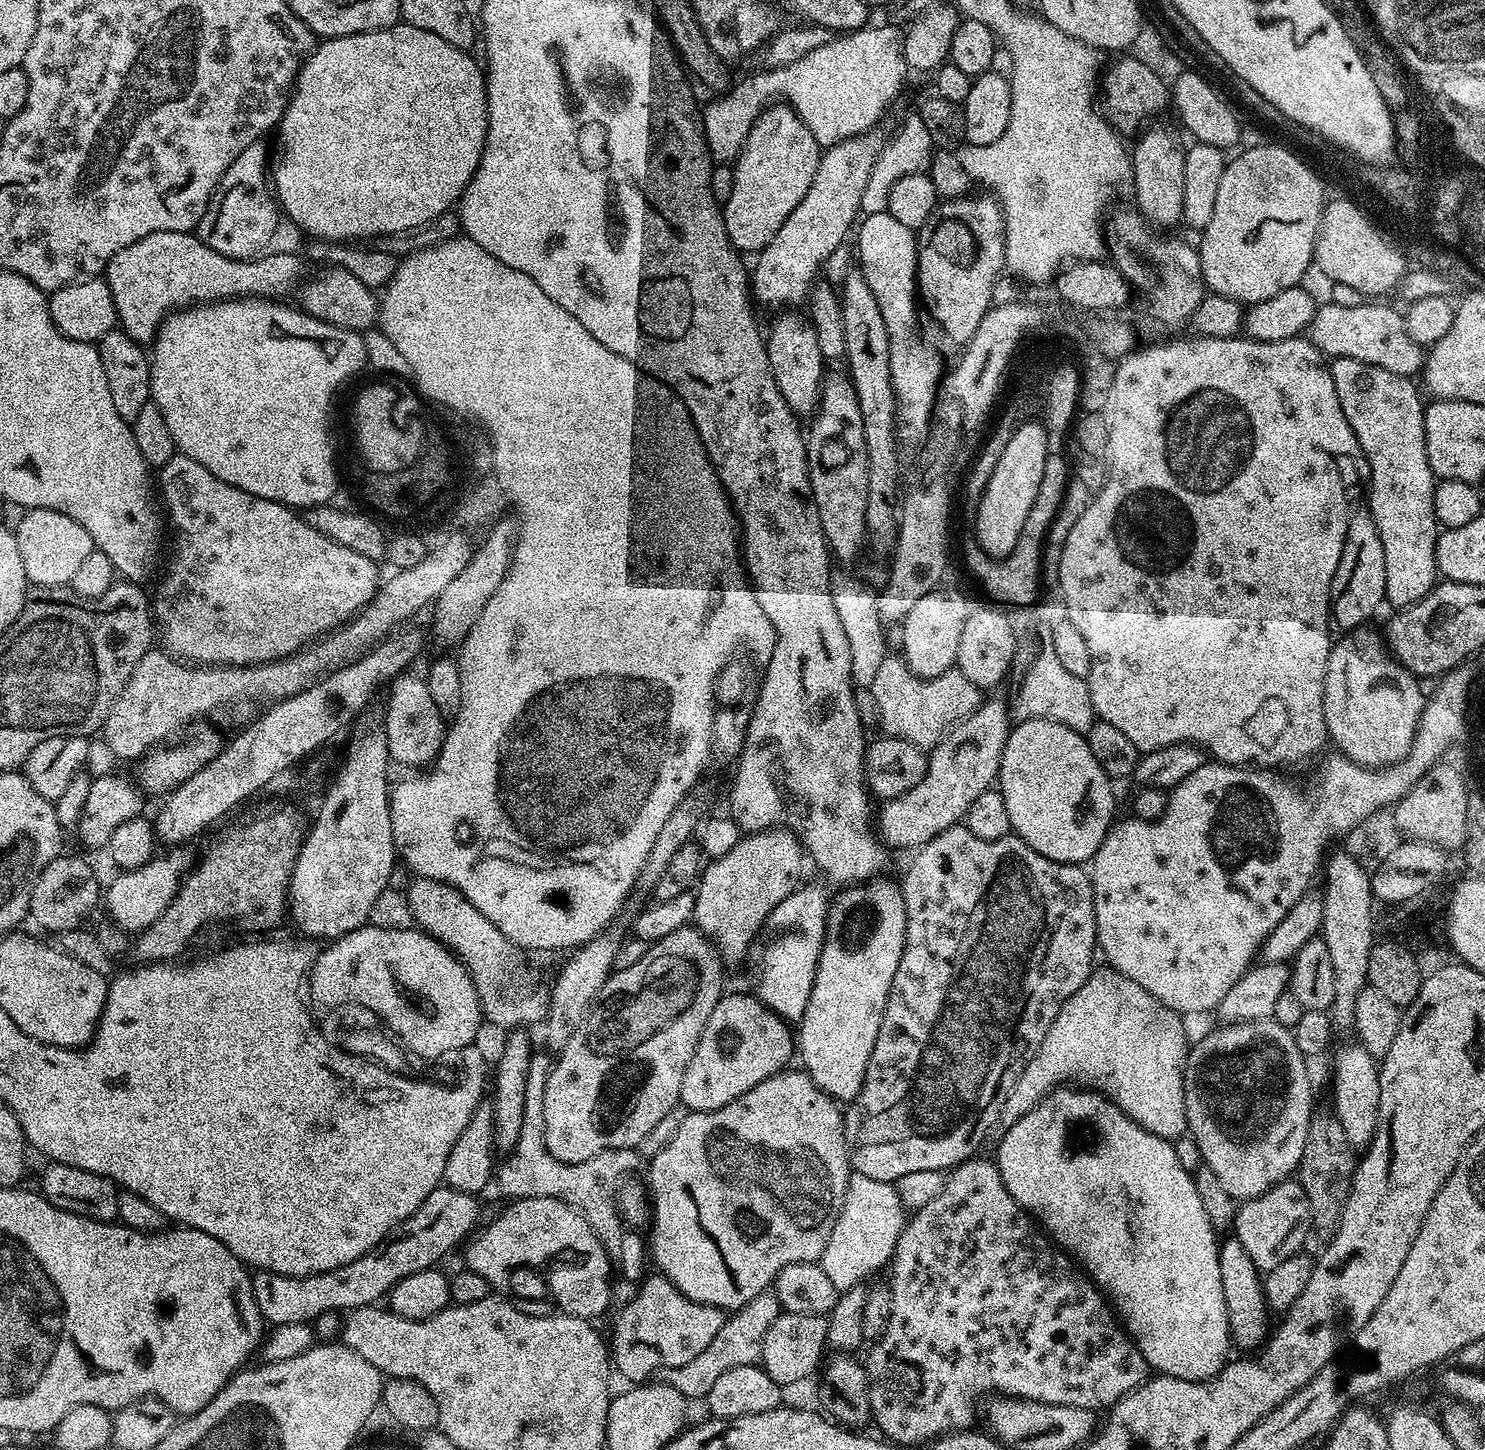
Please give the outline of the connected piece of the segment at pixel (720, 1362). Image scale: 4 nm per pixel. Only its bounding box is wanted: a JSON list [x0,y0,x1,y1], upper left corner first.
[663,1290,781,1400]

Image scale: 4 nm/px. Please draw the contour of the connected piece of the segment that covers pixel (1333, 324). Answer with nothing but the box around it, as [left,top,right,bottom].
[1306,302,1425,378]

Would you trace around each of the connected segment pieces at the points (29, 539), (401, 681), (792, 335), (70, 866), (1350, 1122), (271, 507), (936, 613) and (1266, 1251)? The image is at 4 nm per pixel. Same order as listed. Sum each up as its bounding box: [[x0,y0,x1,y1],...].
[[14,508,94,588],[382,674,446,770],[766,310,826,418],[28,854,102,934],[1332,1042,1380,1150],[154,454,382,666],[902,586,970,680],[1234,1178,1313,1274]]

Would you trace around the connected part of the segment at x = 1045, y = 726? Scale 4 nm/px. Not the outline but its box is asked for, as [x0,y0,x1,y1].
[998,718,1117,865]

